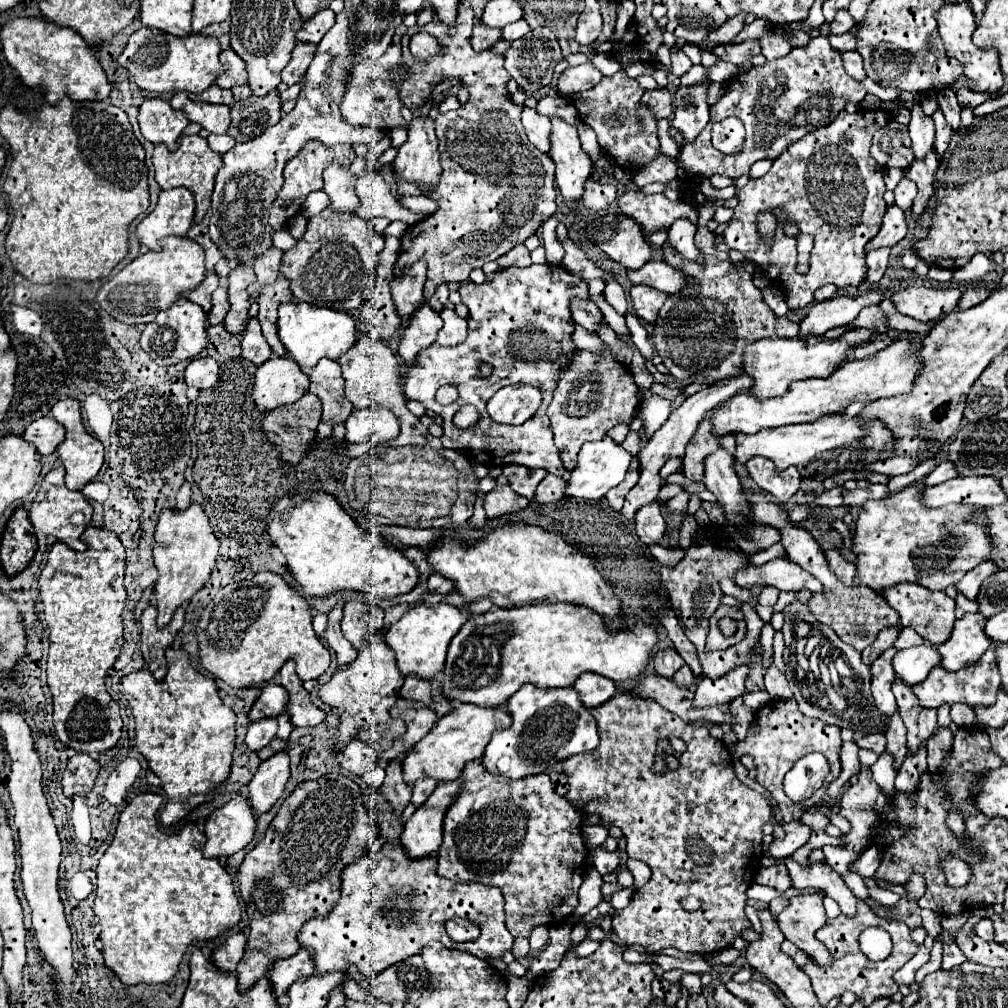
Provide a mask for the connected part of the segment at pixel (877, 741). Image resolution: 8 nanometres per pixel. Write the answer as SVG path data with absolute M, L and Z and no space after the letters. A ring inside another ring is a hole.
M871 734L871 736L865 736L857 742L859 748L867 748L867 750L873 750L875 754L881 754L885 750L885 736L883 734Z

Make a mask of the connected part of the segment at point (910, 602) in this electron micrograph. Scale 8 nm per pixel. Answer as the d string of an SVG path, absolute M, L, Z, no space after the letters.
M897 584L897 588L889 588L889 592L885 592L883 596L889 602L889 606L899 612L899 622L903 628L913 628L921 638L929 640L935 646L951 638L955 622L955 600L951 600L943 592L933 592L929 588L921 588L919 584Z

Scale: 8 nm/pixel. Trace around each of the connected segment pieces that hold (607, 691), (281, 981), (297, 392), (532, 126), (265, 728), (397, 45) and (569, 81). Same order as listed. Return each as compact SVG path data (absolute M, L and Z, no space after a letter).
M593 672L581 674L575 682L575 690L579 692L579 698L585 704L585 708L597 708L617 694L617 688L609 678L603 678Z
M303 948L287 960L277 960L273 970L269 972L269 982L273 984L275 998L281 998L283 994L287 994L289 986L293 982L297 982L299 978L307 978L313 974L315 974L313 956L311 956L311 952L307 952Z
M273 356L255 372L253 402L259 412L269 412L297 402L309 388L309 378L289 356Z
M523 108L521 112L521 122L523 128L527 132L527 138L541 150L541 152L549 152L551 148L551 120L545 116L539 116L533 108Z
M259 720L257 724L249 726L245 744L251 752L259 752L275 738L275 734L277 734L277 720Z
M403 26L397 28L397 34L393 36L393 42L389 44L387 52L381 56L381 58L367 58L363 60L361 64L357 64L357 68L353 70L353 80L349 80L349 88L343 96L343 102L341 102L341 114L343 118L349 122L349 124L357 124L357 126L373 126L373 128L379 128L379 130L393 130L393 128L409 128L409 122L403 120L401 115L402 102L398 96L397 82L391 79L391 73L395 69L403 70L405 74L405 68L399 66L399 58L401 58L401 36L403 36Z
M581 64L581 66L569 66L557 80L557 90L563 96L571 96L575 92L583 92L593 88L603 78L603 74L593 64Z

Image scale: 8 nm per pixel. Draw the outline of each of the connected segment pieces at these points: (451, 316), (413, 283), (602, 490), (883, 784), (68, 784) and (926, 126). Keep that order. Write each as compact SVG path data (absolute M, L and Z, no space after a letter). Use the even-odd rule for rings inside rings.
M451 306L443 308L441 312L443 328L437 336L437 344L441 346L457 346L467 336L467 320L459 318Z
M413 264L413 268L405 272L405 276L391 280L395 310L401 318L411 318L415 310L419 310L425 304L423 284L425 284L425 264Z
M605 436L605 440L599 440L599 442L583 444L583 448L579 450L579 456L577 456L577 466L567 480L569 486L565 488L565 496L577 498L577 500L601 500L601 498L605 498L605 494L611 488L615 488L617 484L623 482L627 468L629 468L629 462L631 462L629 452L625 452L621 448L621 444L615 444L609 436Z
M883 752L876 763L871 766L874 781L889 794L895 790L896 772L893 769L893 762L893 757L888 752Z
M75 754L63 772L63 794L67 798L87 796L95 786L95 778L99 774L99 762L89 754Z
M917 104L911 110L911 124L909 124L909 136L911 136L911 148L915 154L915 160L923 160L931 150L935 150L935 128L933 120L923 114L921 104Z

